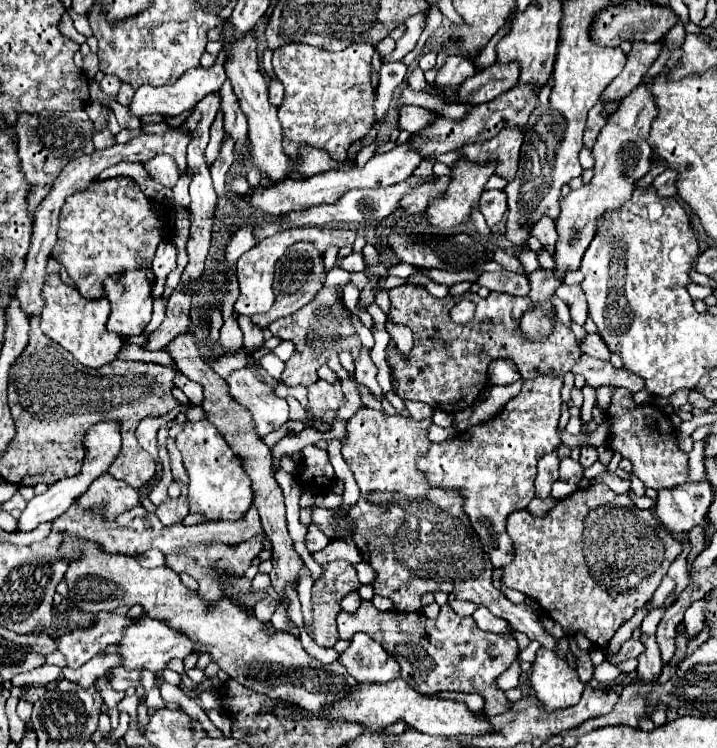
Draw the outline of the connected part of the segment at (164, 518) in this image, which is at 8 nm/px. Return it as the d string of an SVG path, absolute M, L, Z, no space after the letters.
M180 496L176 500L168 498L156 506L156 516L160 518L162 524L182 522L186 518L186 514L188 514L188 498L184 498L184 496Z

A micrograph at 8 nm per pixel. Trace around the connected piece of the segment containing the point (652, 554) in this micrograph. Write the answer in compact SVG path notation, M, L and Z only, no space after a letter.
M592 484L592 486L586 486L586 488L578 488L574 494L570 494L568 498L564 500L558 500L544 516L534 516L530 510L516 510L508 516L508 534L510 538L514 540L514 548L516 548L516 558L512 564L508 564L504 568L504 584L508 588L514 588L534 600L540 602L540 606L550 614L550 618L554 622L558 622L566 634L578 634L578 632L586 632L588 640L594 644L594 646L606 646L608 640L616 634L616 630L628 622L634 612L646 604L646 600L654 594L654 590L660 586L662 578L666 576L670 564L680 556L682 552L682 544L672 536L668 534L668 530L664 530L664 526L660 526L660 520L652 514L652 510L640 510L636 508L636 504L628 498L628 494L614 494L606 484Z

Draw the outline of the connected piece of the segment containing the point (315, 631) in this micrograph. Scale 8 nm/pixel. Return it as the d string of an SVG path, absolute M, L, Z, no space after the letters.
M334 560L334 562L326 564L322 568L322 576L318 580L314 580L314 586L312 586L312 626L306 628L306 632L314 638L314 642L318 646L332 648L340 640L338 632L336 632L336 618L340 612L340 602L348 592L356 590L356 586L360 586L356 568L354 568L354 564L350 564L346 560Z

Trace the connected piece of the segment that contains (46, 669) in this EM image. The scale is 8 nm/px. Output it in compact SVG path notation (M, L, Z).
M40 666L40 668L34 668L30 672L22 672L22 674L16 674L12 678L12 684L14 686L46 686L50 682L56 682L60 680L62 676L62 670L58 666Z

